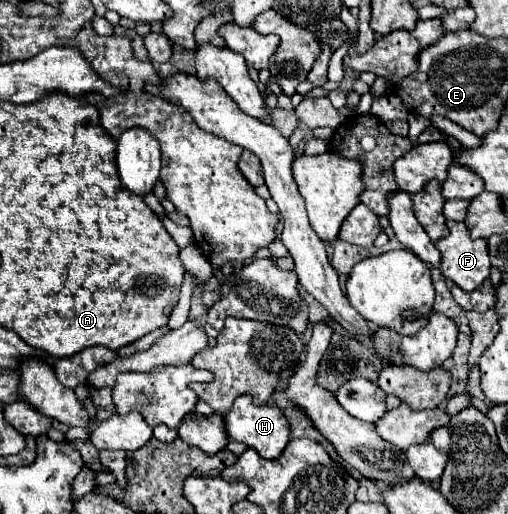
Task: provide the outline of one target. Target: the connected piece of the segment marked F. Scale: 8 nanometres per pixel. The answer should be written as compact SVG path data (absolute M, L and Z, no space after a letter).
M448 220L450 234L436 240L436 248L442 252L442 274L444 278L456 282L462 290L472 292L484 278L490 276L490 256L488 242L478 238L472 240L464 222Z

